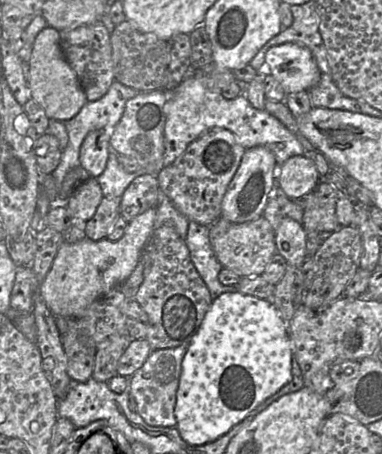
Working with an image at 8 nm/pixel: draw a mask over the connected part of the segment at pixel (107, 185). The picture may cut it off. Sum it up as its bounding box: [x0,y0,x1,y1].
[96,150,146,198]

